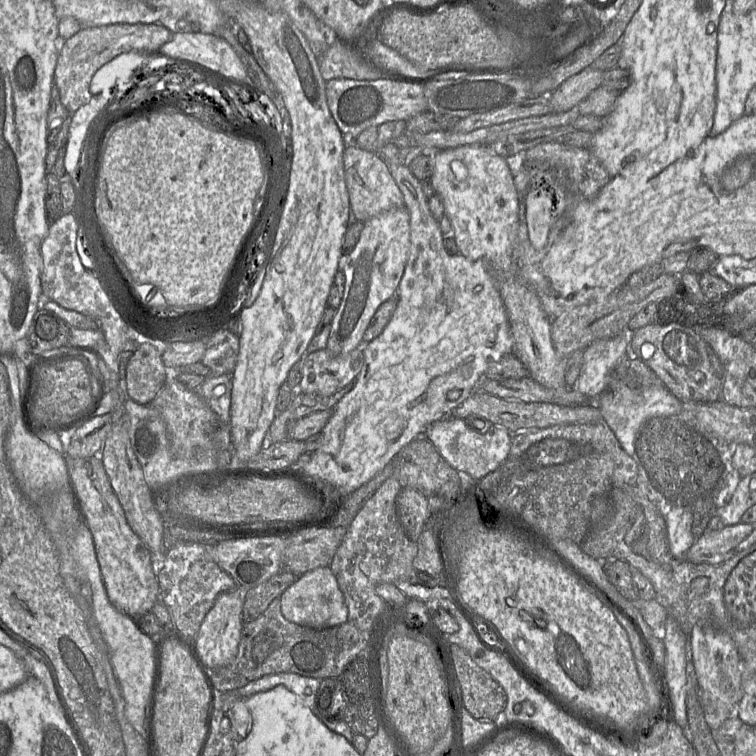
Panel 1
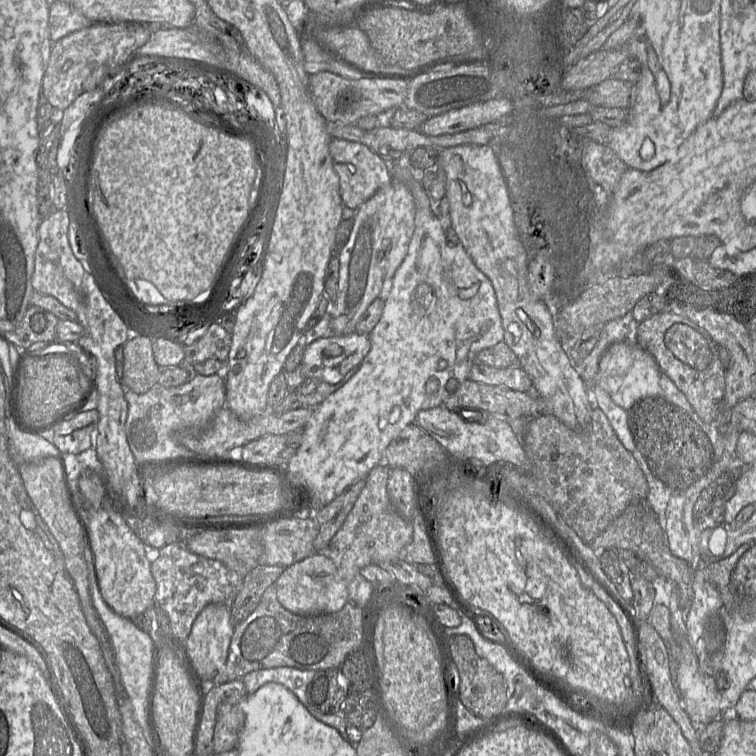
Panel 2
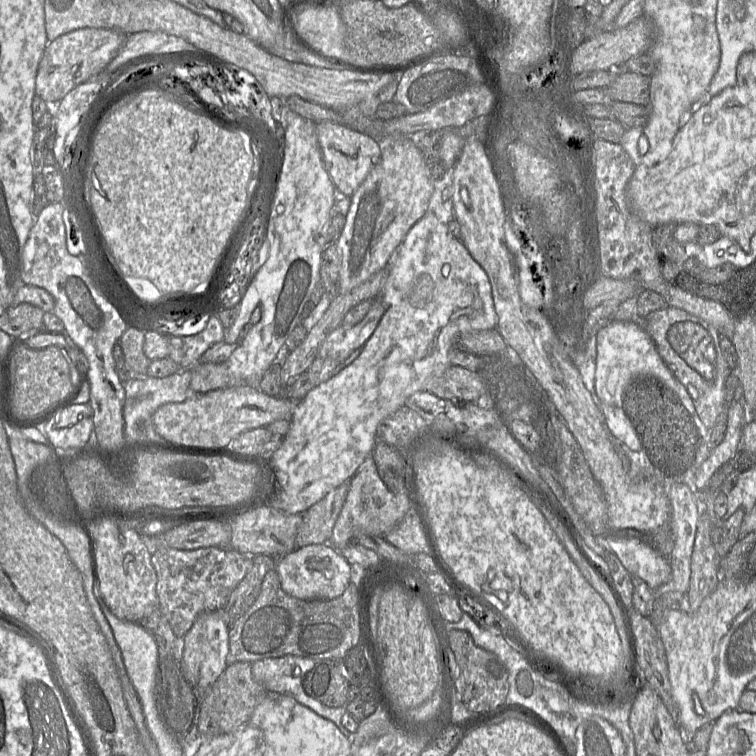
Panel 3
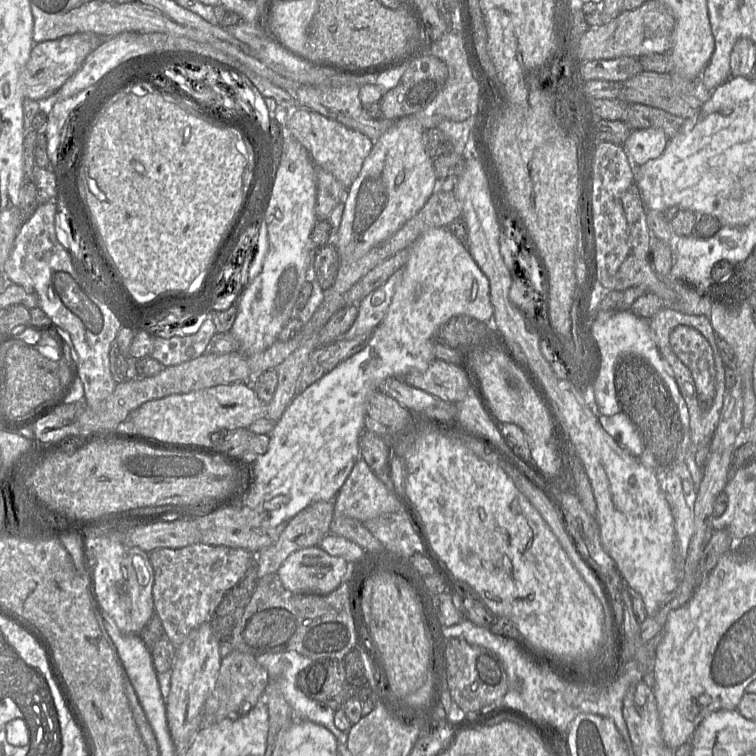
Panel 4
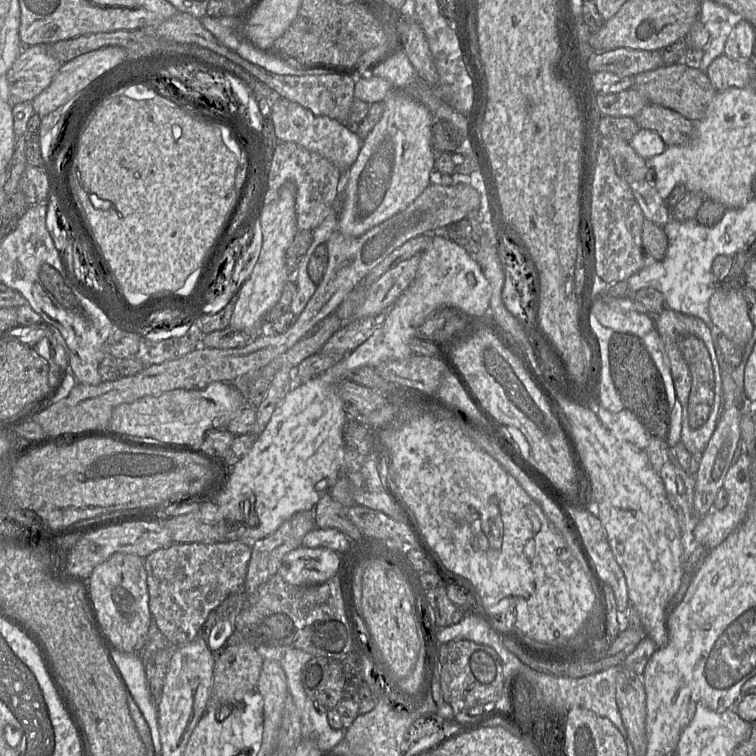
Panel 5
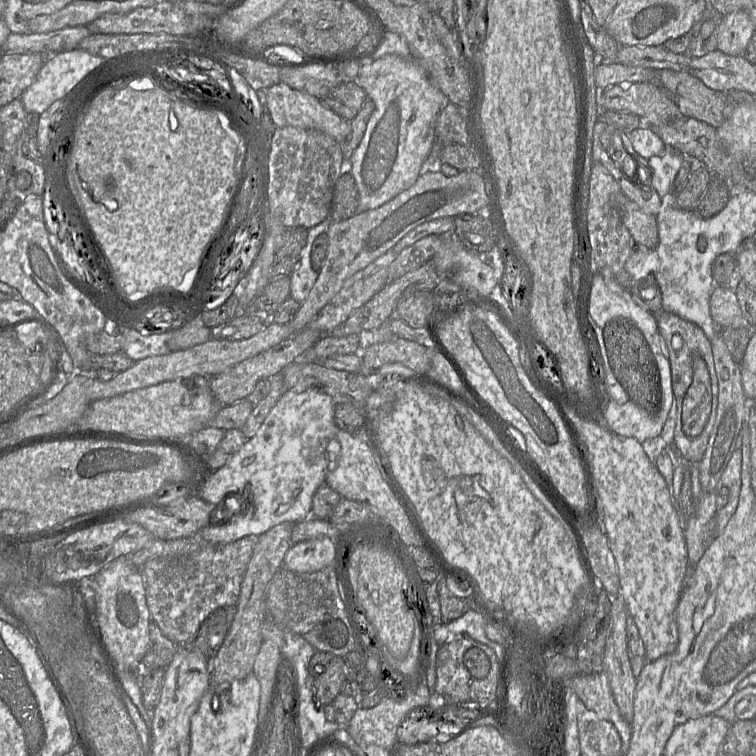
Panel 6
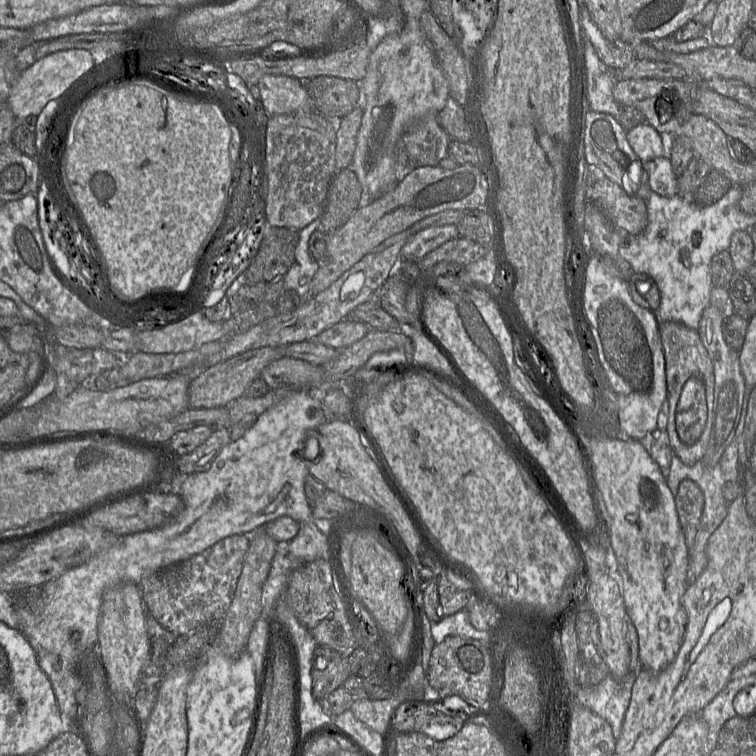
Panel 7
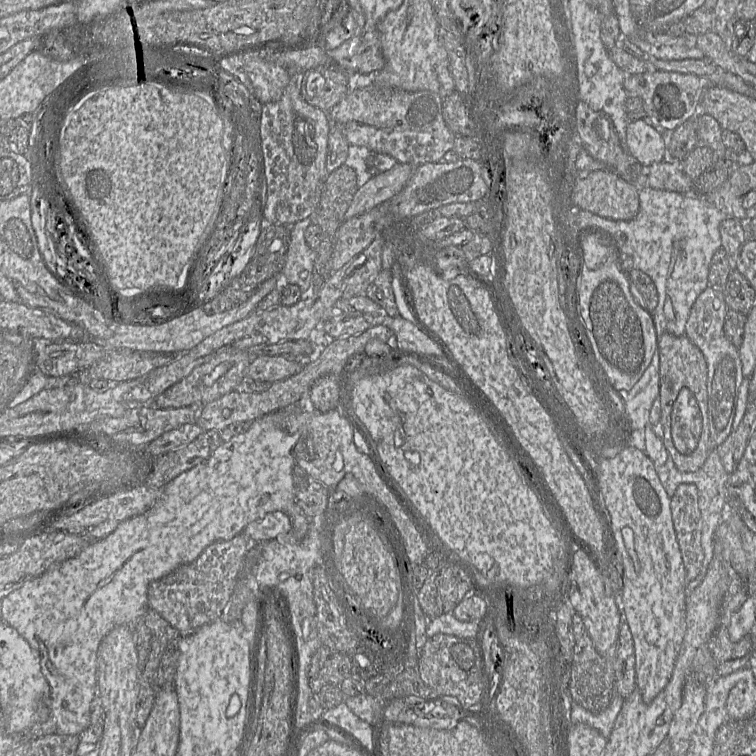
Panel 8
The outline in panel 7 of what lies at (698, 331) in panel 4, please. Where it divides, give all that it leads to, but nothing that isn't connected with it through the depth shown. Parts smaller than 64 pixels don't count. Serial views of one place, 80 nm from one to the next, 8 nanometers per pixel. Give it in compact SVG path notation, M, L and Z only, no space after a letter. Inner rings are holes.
M660 322L665 357L669 414L667 434L673 454L687 466L702 461L708 448L713 420L714 370L697 330L679 322Z

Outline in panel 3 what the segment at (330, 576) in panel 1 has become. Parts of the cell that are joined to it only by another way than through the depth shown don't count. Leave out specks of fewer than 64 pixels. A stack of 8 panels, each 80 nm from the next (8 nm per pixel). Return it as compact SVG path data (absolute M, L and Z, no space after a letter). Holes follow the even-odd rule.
M330 544L307 545L279 559L276 571L282 590L305 600L331 600L341 596L350 584L351 565Z

